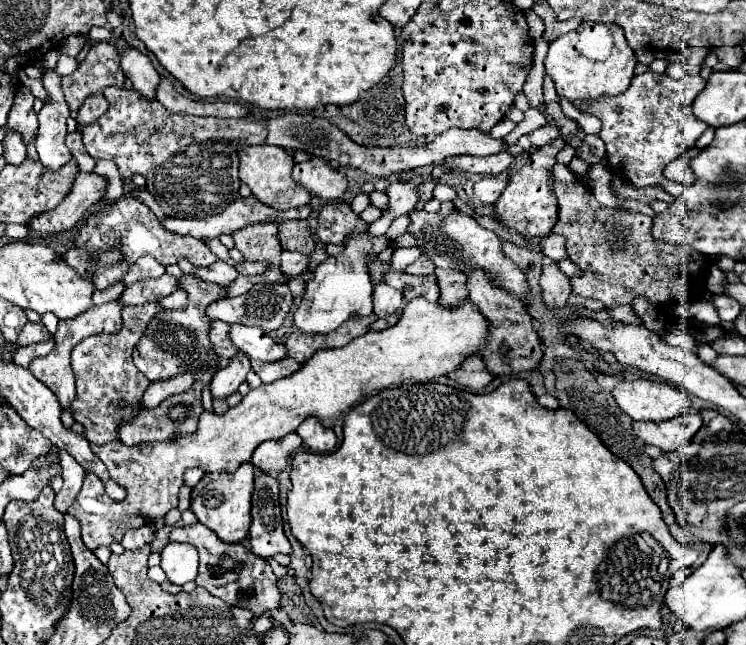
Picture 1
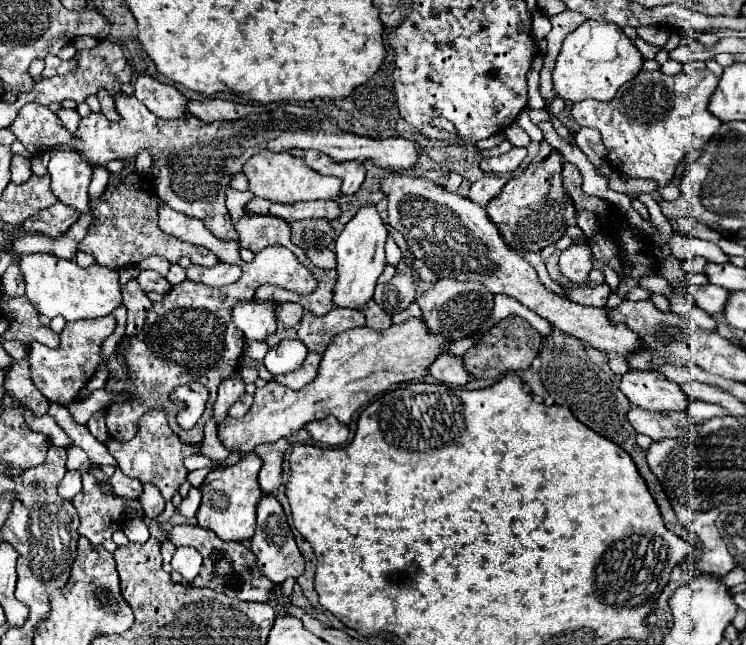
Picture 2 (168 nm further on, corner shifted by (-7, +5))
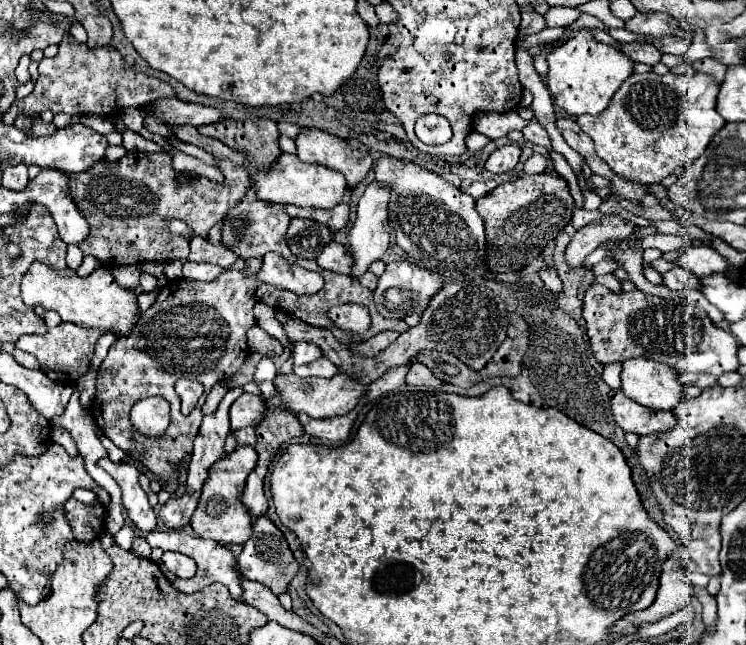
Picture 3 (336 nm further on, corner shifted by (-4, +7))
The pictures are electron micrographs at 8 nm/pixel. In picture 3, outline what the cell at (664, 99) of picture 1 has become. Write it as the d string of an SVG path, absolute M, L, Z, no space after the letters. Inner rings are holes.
M632 73L620 89L614 93L610 105L600 115L580 115L576 117L576 123L580 129L594 139L594 149L600 159L604 159L610 169L630 181L638 183L660 183L664 177L668 177L672 171L686 167L696 157L704 153L710 139L716 135L716 131L726 123L716 113L716 93L720 85L712 75L706 73L684 73L684 75L656 75L650 73Z

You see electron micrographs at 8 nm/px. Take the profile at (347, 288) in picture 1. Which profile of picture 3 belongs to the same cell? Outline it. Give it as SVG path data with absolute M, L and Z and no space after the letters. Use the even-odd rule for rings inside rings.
M376 181L372 185L368 185L368 189L364 191L364 195L358 201L358 209L356 209L356 221L348 231L348 249L350 249L350 257L352 257L352 271L350 277L360 279L374 261L378 261L386 249L388 249L388 239L390 239L390 231L386 227L386 219L388 219L388 199L390 193L388 189L382 189L380 185L376 185Z

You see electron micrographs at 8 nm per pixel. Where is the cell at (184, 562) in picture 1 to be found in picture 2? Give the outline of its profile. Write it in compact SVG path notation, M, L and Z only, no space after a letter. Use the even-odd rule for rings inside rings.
M177 547L171 567L173 567L173 571L181 573L181 577L185 581L191 581L201 569L201 555L193 547Z

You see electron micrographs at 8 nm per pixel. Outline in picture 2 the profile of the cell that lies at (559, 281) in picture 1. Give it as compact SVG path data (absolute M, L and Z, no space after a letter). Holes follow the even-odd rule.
M579 243L579 245L571 245L561 253L559 259L559 269L561 273L577 283L577 285L585 285L587 283L587 275L593 269L593 255L591 255L591 247L587 243Z

